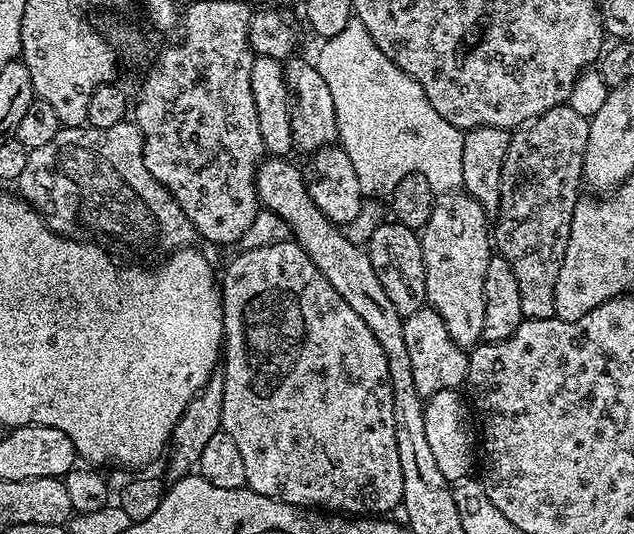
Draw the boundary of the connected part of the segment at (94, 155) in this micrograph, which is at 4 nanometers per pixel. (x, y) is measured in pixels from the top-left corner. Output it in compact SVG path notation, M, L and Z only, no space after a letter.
M130 120L108 129L60 128L59 133L53 135L53 140L45 143L45 147L28 152L25 171L21 171L17 182L17 193L39 212L53 232L63 237L116 241L131 249L156 249L162 255L188 248L194 242L191 240L197 237L193 223L189 223L177 199L173 199L169 190L157 183L153 175L149 175L143 158L143 136L139 134L139 126Z

